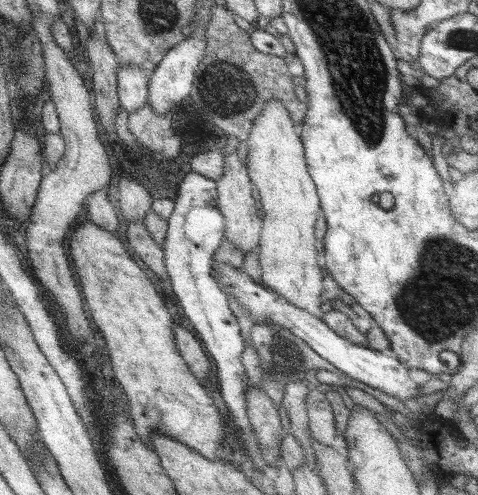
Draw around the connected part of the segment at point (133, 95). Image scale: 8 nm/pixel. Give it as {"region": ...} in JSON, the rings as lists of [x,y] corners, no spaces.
{"region":[[[126,65],[117,74],[119,106],[132,114],[145,105],[148,98],[150,72],[136,65]]]}

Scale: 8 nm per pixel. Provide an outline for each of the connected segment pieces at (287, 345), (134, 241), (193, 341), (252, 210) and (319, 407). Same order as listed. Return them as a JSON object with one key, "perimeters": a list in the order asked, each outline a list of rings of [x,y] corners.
{"perimeters":[[[[268,321],[254,323],[250,332],[250,340],[257,354],[261,356],[260,366],[267,369],[276,378],[276,381],[284,384],[284,386],[287,382],[301,379],[307,370],[328,370],[328,372],[336,370],[335,366],[328,364],[303,340],[276,323],[269,323]]],[[[130,221],[126,232],[130,246],[136,256],[144,262],[156,276],[169,280],[165,269],[165,253],[161,244],[158,244],[153,236],[145,229],[143,221]]],[[[175,325],[174,338],[189,370],[199,381],[208,380],[208,376],[210,376],[210,358],[206,356],[205,350],[202,349],[202,343],[200,343],[196,334],[180,325]]],[[[236,152],[223,154],[223,174],[216,181],[217,207],[224,217],[224,238],[234,244],[238,250],[244,254],[253,251],[258,247],[260,233],[262,228],[262,219],[258,216],[258,210],[261,208],[256,199],[255,189],[248,176],[247,168],[242,164],[240,156]]],[[[320,384],[309,390],[305,401],[308,430],[320,444],[326,446],[330,446],[338,434],[333,408],[326,402],[328,390],[332,391],[332,385]]]]}

